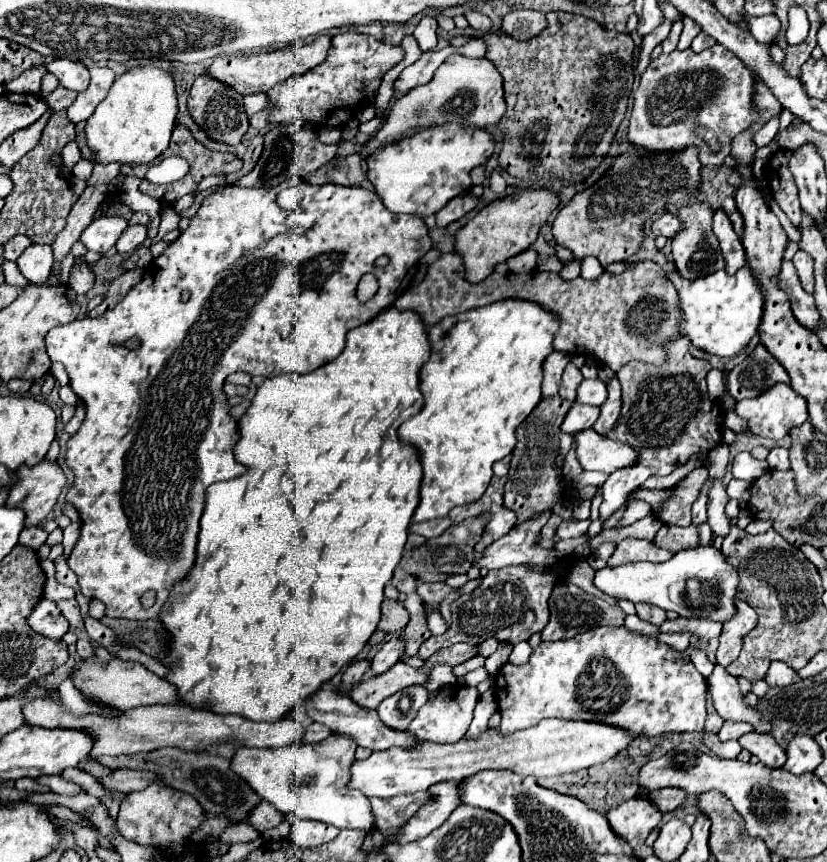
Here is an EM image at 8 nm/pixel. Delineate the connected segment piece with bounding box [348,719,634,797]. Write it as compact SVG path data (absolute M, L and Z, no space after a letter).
M542 719L538 725L510 735L498 733L498 727L488 727L478 737L462 737L458 743L450 745L418 743L414 749L374 751L368 759L354 761L352 781L348 787L362 791L366 797L392 797L398 793L426 791L430 785L440 781L462 781L486 769L510 769L518 775L554 777L608 761L626 749L632 739L634 737L618 727L588 721Z

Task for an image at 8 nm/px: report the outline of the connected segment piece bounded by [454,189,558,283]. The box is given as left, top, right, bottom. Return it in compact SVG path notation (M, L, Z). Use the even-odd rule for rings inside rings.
M522 189L508 197L488 203L474 219L470 219L454 237L454 251L464 261L464 277L470 283L484 281L494 273L498 263L526 251L538 237L540 227L546 223L548 215L556 209L558 197L546 189Z

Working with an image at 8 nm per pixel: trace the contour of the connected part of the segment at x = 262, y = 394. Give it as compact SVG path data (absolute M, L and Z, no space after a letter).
M394 307L382 311L376 319L372 319L370 323L358 327L358 329L352 329L348 333L348 341L346 341L346 349L334 359L330 361L328 365L322 365L320 369L308 373L308 375L299 374L283 374L278 377L272 377L272 379L266 379L258 391L256 391L256 397L252 401L252 407L246 411L246 415L240 419L240 435L242 439L238 441L238 445L234 447L234 455L238 459L238 463L242 463L244 467L248 467L248 471L240 477L234 477L234 479L228 479L228 481L222 481L222 483L214 483L206 489L206 503L204 503L204 513L202 513L202 519L200 519L200 533L198 533L198 545L196 545L196 561L190 569L190 573L186 577L182 577L180 581L174 583L174 589L170 593L170 601L168 601L168 607L164 609L164 625L166 625L166 631L170 633L170 645L168 645L168 653L164 655L162 663L166 663L170 667L170 673L164 677L168 683L174 683L176 689L178 689L178 699L184 703L184 705L190 705L190 707L198 707L198 709L210 709L218 715L228 715L228 713L234 713L234 715L242 715L250 721L280 721L284 719L294 707L298 707L300 703L306 701L306 697L314 695L326 681L330 681L344 665L348 665L366 645L366 641L370 639L370 635L376 631L376 625L380 621L380 605L382 605L382 599L384 599L384 585L386 581L392 579L392 573L396 569L396 565L400 563L402 559L402 551L404 551L404 543L406 543L406 535L408 535L408 525L410 525L410 519L414 515L414 509L420 501L420 481L422 481L422 465L418 461L418 453L410 447L410 445L402 445L400 443L400 437L398 437L398 427L412 415L416 415L420 409L422 409L422 403L424 403L424 397L418 389L418 381L420 381L420 369L422 365L428 361L430 357L430 345L428 345L428 339L426 339L426 329L420 321L418 315L410 313L410 311L398 311Z

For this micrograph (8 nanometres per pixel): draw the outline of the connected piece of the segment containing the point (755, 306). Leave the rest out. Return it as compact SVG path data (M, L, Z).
M748 265L740 269L736 275L728 275L726 271L716 271L706 277L698 277L694 281L684 279L678 271L668 271L666 279L674 283L680 299L680 329L682 335L690 339L690 343L708 355L718 357L736 357L748 341L758 333L764 297L758 283L752 279Z

